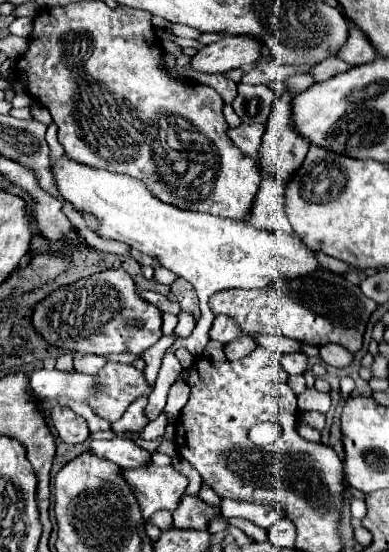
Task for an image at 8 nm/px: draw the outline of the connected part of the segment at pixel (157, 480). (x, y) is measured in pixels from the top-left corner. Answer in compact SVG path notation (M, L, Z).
M145 463L143 467L121 471L145 519L149 519L155 511L161 509L175 511L181 495L187 489L187 479L179 471L175 471L173 465L159 467L155 463Z

